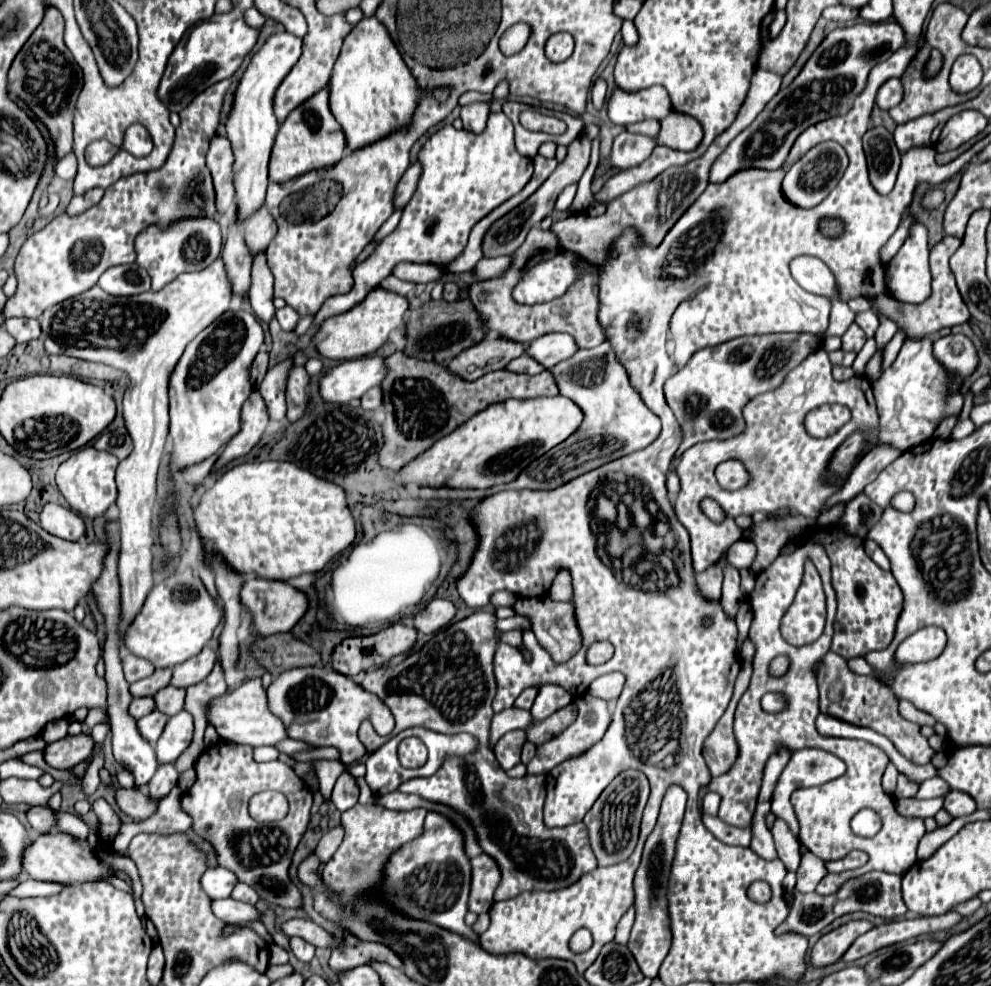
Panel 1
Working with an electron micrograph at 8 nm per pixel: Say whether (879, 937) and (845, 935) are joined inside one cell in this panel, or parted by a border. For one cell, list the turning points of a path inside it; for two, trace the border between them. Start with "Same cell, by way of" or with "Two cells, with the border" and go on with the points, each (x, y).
Two cells, with the border (842, 959), (847, 949), (851, 947), (857, 937), (874, 929), (876, 926)

